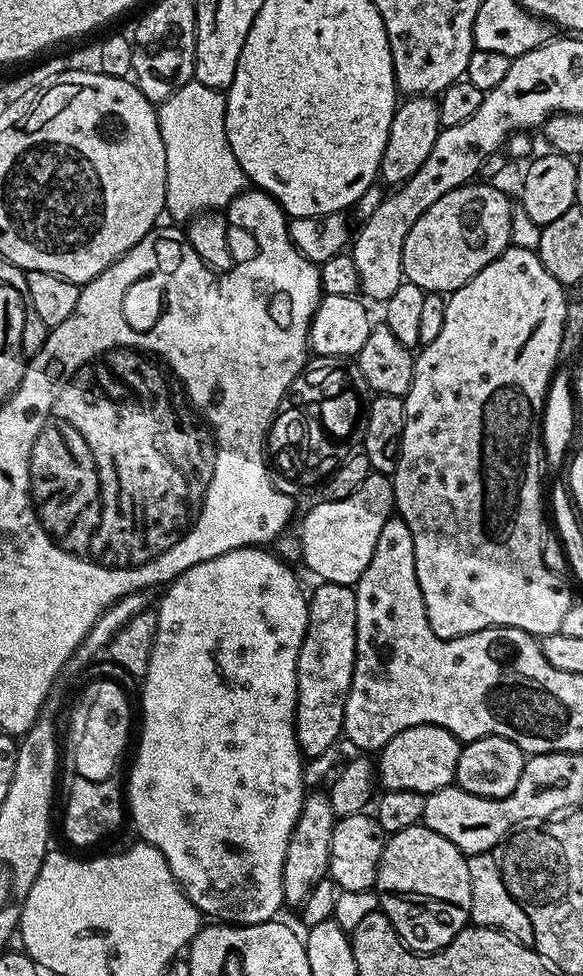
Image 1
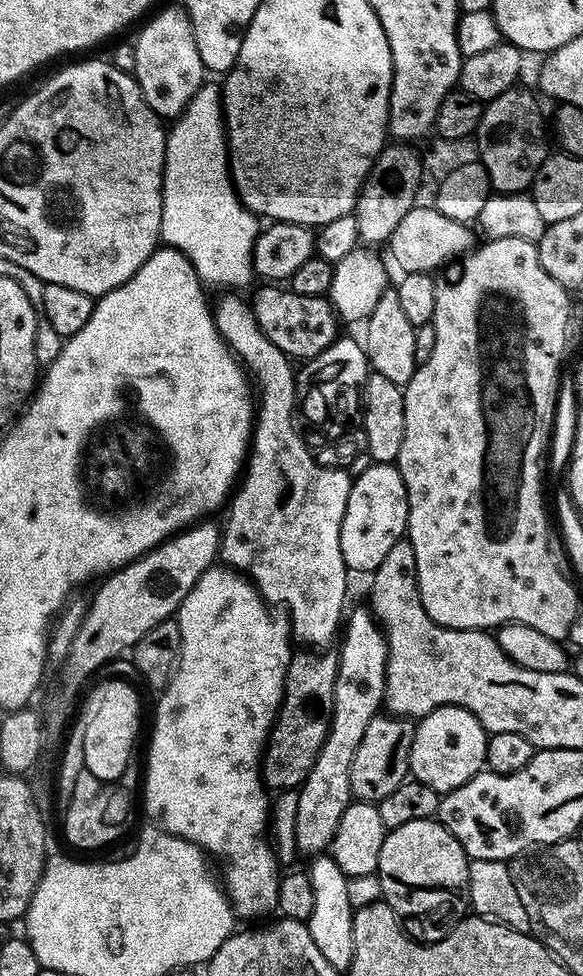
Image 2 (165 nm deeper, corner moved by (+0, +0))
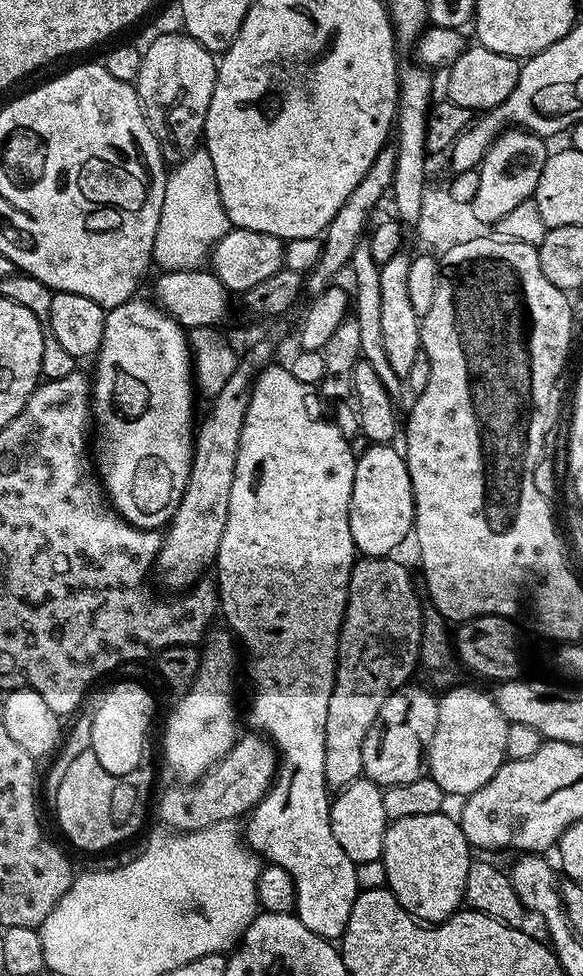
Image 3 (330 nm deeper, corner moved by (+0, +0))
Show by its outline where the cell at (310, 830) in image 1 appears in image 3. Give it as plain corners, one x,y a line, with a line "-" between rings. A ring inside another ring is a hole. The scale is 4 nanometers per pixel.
369,556
357,559
352,568
352,577
348,583
348,605
344,611
344,621
340,627
340,645
336,651
336,681
334,690
330,694
330,710
326,710
326,782
329,789
339,790
350,786
350,782
361,779
362,776
362,742
366,742
366,734
370,726
374,726
374,718
382,710
382,702
392,693
393,688
401,688
403,684
409,683
412,671
417,671
420,662
420,635
424,632
424,617
420,600
416,597
416,588
412,585
412,576
396,561
396,558
386,556

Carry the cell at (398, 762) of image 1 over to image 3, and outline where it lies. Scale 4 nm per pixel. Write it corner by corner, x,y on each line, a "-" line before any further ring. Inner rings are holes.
449,687
445,691
449,692
439,697
438,730
434,730
428,744
426,772
449,797
467,798
482,790
504,765
510,721
498,710
487,691
456,687

